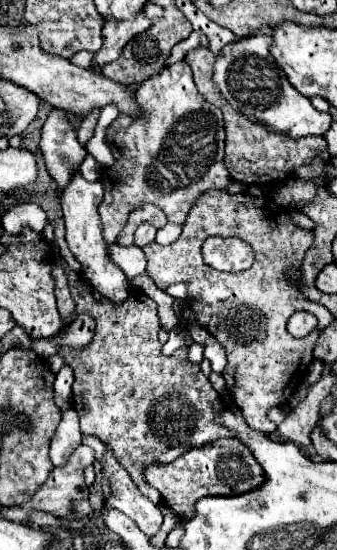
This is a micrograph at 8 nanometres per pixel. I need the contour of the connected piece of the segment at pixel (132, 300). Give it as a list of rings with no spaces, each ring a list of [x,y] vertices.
[[[60,255],[54,261],[68,275],[68,287],[76,303],[74,315],[88,313],[96,321],[94,341],[86,349],[62,347],[58,351],[76,375],[72,399],[80,415],[82,433],[96,435],[108,445],[138,489],[154,505],[160,505],[160,493],[142,481],[142,467],[150,463],[172,463],[192,447],[212,443],[224,435],[230,437],[232,433],[226,427],[212,421],[214,405],[222,405],[220,397],[208,377],[202,375],[200,365],[162,355],[157,305],[144,291],[132,289],[124,305],[114,307],[78,271],[70,269]]]

